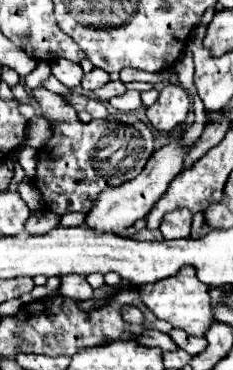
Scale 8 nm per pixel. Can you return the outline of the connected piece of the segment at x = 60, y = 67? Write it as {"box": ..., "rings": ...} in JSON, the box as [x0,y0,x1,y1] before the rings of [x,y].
{"box":[51,58,83,88],"rings":[[[57,58],[51,62],[51,70],[53,70],[53,76],[65,84],[67,88],[77,88],[79,82],[81,82],[81,76],[83,76],[83,70],[79,64],[75,62],[69,62],[69,60],[63,60],[63,58]]]}

